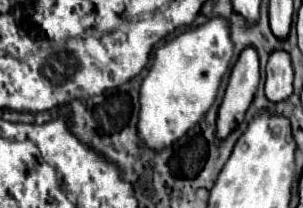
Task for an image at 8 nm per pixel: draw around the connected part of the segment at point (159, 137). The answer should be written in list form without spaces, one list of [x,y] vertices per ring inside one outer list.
[[[209,19],[197,29],[189,29],[163,47],[155,51],[155,61],[147,73],[147,77],[141,83],[141,95],[139,95],[139,123],[137,123],[137,135],[143,147],[151,147],[151,151],[163,151],[163,147],[173,147],[175,141],[179,141],[199,119],[205,117],[209,107],[215,101],[219,83],[223,73],[229,67],[229,61],[233,57],[233,43],[229,37],[227,21],[225,19]]]

